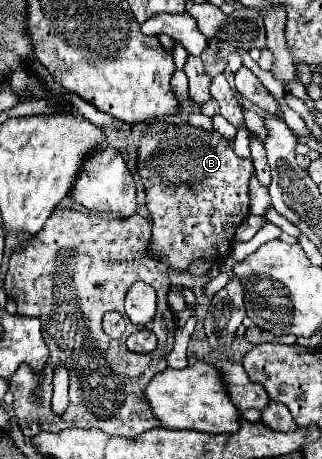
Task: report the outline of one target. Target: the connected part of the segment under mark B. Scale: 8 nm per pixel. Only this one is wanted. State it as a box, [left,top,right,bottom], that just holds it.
[138,125,254,271]

